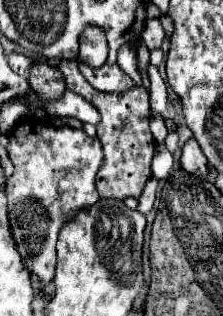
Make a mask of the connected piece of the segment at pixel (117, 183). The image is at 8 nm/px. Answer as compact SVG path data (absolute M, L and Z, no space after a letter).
M61 61L59 69L65 77L67 89L83 95L89 103L93 103L101 113L101 123L97 125L97 137L103 145L103 163L97 173L97 191L101 199L139 199L147 179L151 179L151 157L155 153L155 141L149 131L149 91L143 85L135 85L127 95L107 95L103 91L95 91L83 79L75 61Z

